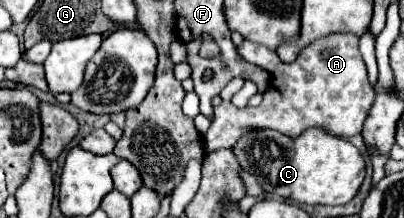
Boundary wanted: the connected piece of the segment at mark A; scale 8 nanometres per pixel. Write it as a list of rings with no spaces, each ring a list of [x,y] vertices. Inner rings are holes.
[[[349,33],[327,35],[305,47],[293,63],[283,63],[277,53],[267,47],[243,41],[239,45],[241,57],[267,69],[271,73],[271,87],[263,93],[259,107],[237,109],[231,101],[221,101],[221,105],[215,107],[215,119],[205,133],[205,153],[221,147],[231,149],[241,135],[253,129],[273,129],[289,137],[299,137],[311,127],[319,127],[335,137],[361,133],[375,99],[375,89],[369,85],[367,69],[357,43],[359,39]]]

